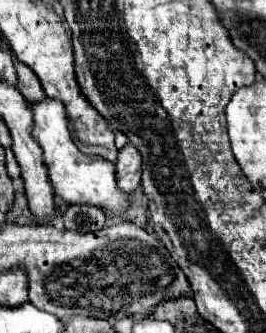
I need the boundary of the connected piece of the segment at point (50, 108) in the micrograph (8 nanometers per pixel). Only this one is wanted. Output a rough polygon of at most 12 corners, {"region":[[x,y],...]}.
{"region":[[62,102],[32,104],[54,194],[114,214],[130,208],[116,164],[78,150]]}

